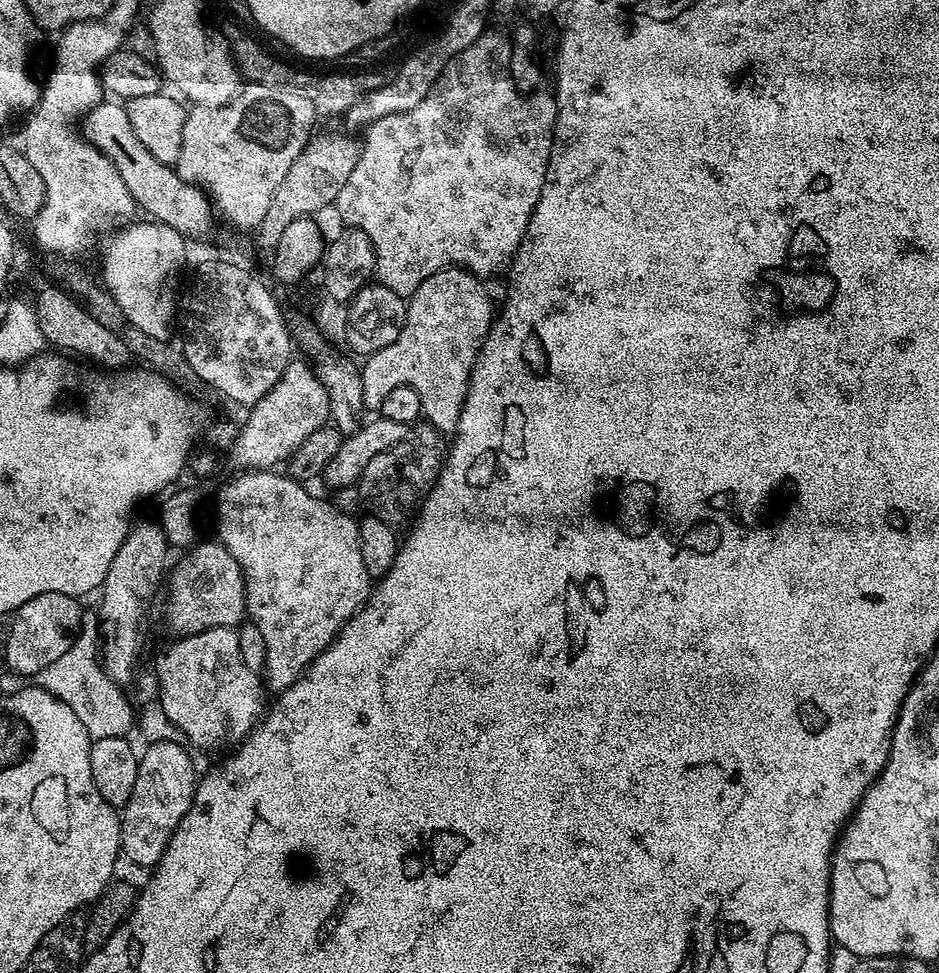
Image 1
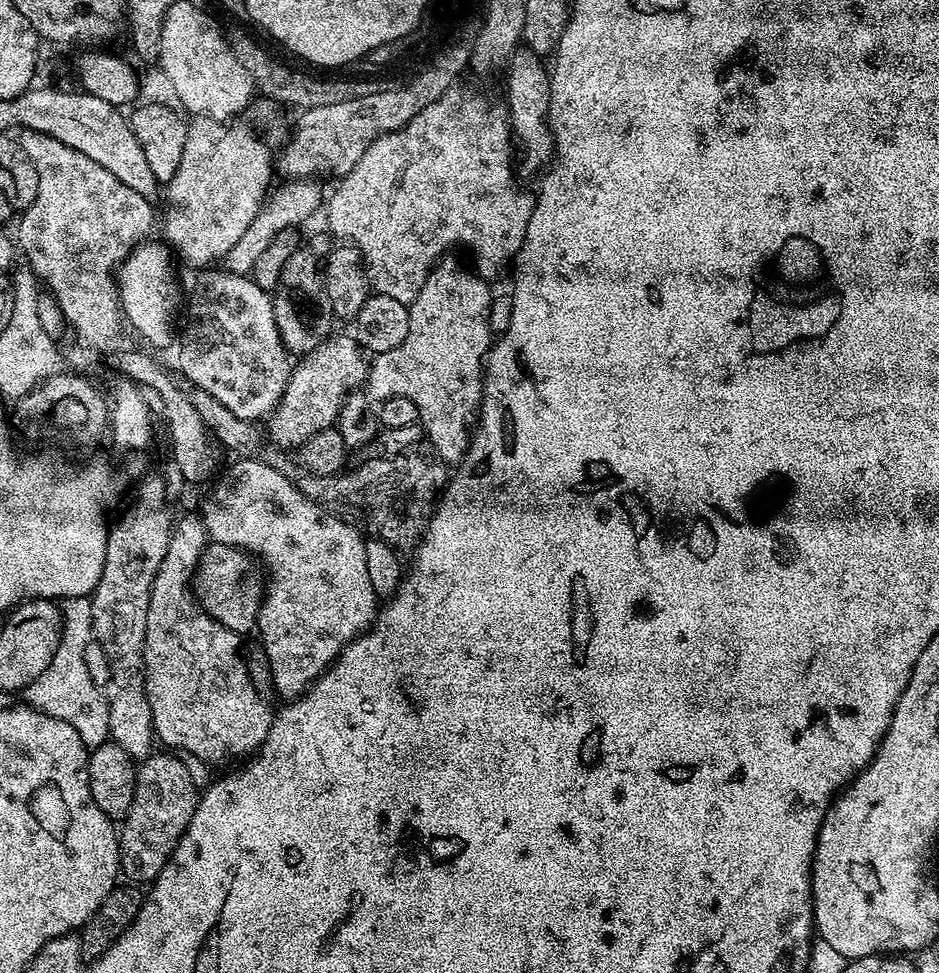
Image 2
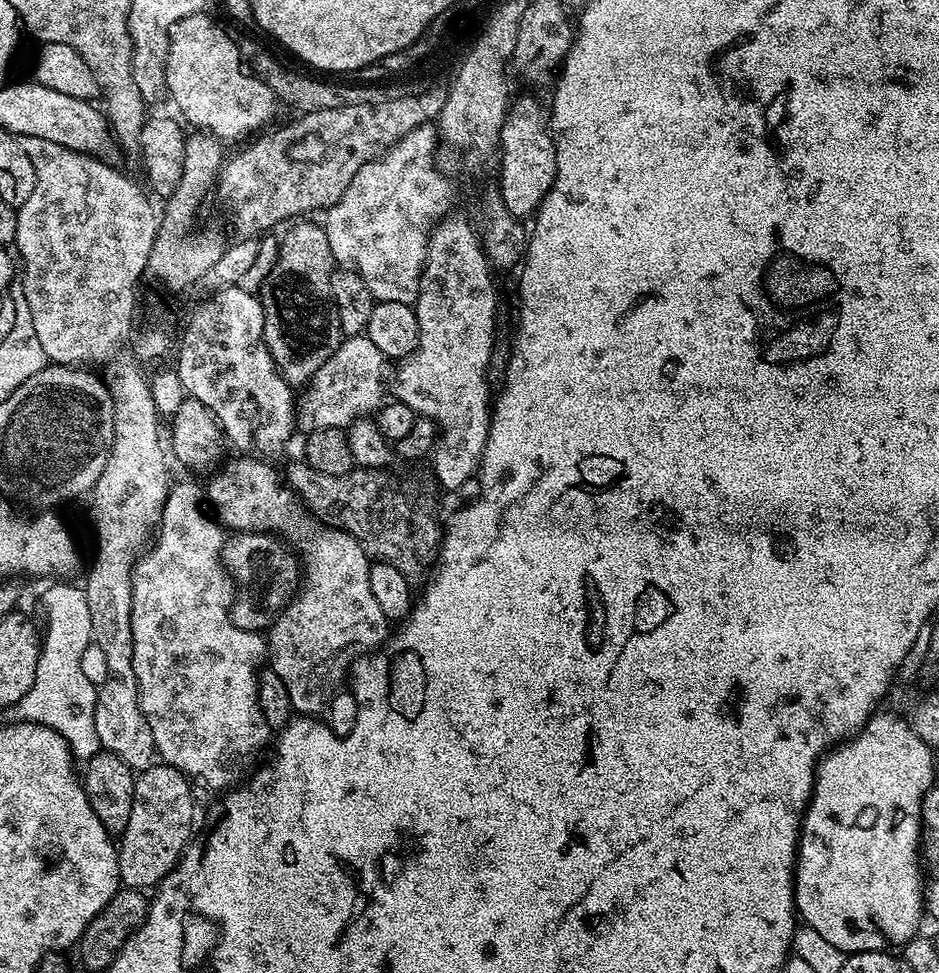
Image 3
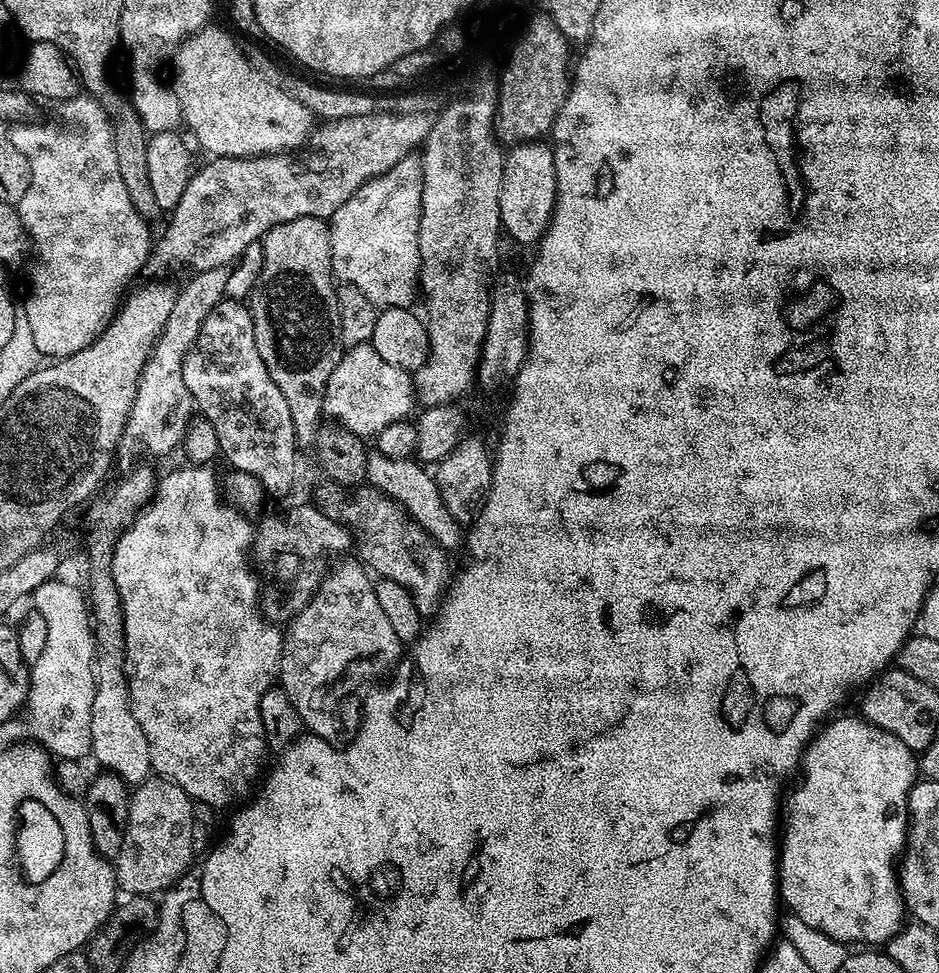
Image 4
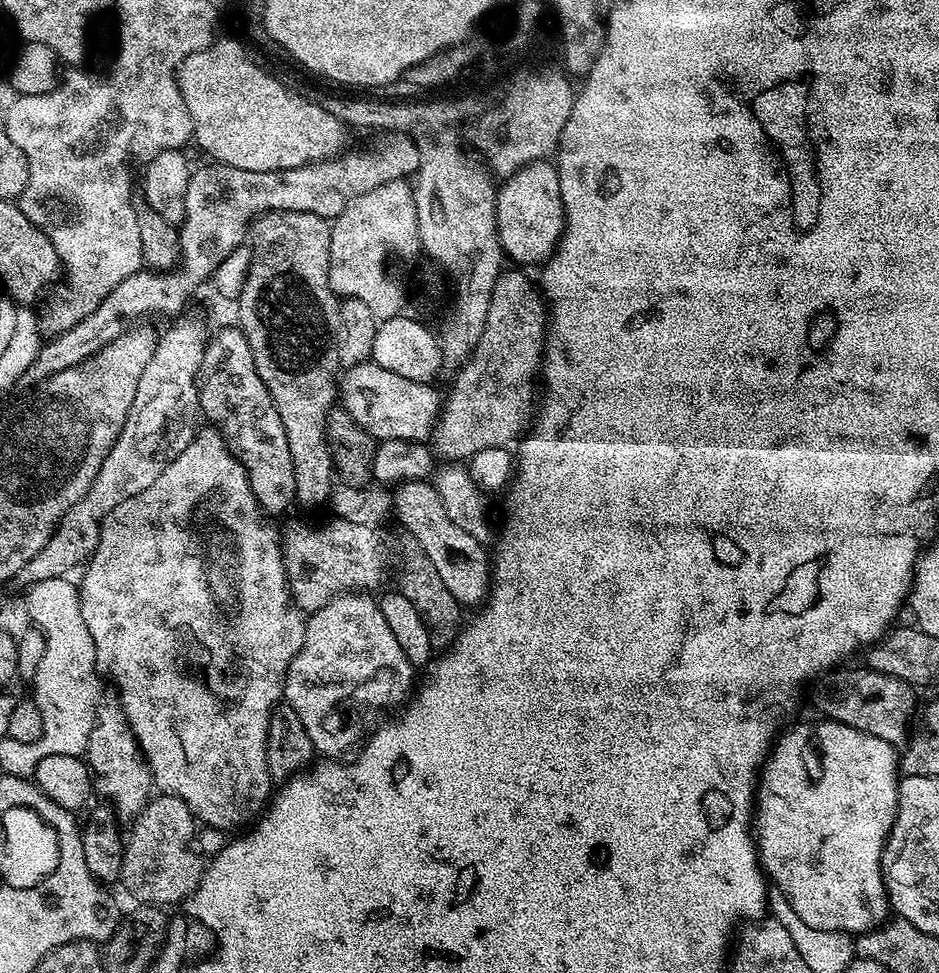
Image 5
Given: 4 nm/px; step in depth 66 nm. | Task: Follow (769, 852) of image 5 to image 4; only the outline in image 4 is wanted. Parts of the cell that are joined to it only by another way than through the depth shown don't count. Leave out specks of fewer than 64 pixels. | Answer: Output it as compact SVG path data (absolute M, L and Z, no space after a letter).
M863 718L855 719L838 720L834 724L829 723L827 726L821 727L812 737L812 743L804 749L802 757L804 777L801 778L800 785L792 793L790 793L791 791L787 793L786 811L782 816L782 835L778 840L778 883L781 901L785 905L789 904L792 907L789 908L791 915L802 918L802 922L806 922L806 926L814 926L814 930L822 930L822 934L830 934L830 938L834 938L845 946L851 946L851 944L856 944L852 946L884 946L889 940L896 937L906 920L904 897L900 891L898 879L898 857L906 847L908 795L918 779L918 756L906 746L906 742L902 742L894 734L869 724Z

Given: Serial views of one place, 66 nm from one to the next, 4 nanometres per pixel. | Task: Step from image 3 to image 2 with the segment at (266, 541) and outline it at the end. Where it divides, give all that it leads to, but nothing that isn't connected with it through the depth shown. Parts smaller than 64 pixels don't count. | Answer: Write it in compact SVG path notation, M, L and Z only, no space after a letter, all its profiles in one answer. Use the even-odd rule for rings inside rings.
M213 543L205 547L196 563L194 595L197 601L209 616L237 634L251 633L255 629L256 615L260 613L260 604L264 600L266 580L258 564L256 569L255 563L257 561L243 548L236 548L233 544ZM244 572L248 572L248 584L244 581Z

